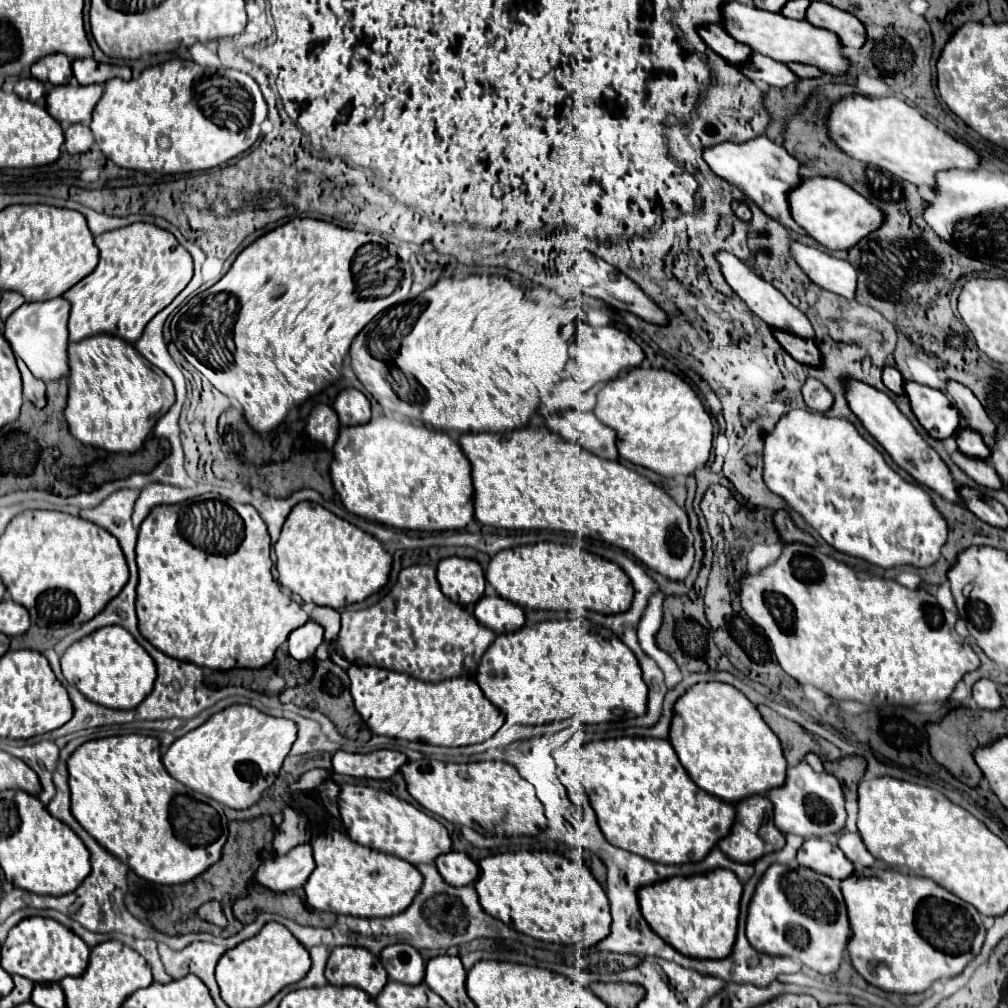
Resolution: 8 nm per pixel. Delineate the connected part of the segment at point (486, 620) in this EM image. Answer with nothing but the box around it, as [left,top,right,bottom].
[474,596,524,634]

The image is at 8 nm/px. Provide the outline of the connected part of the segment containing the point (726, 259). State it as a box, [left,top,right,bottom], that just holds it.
[716,252,816,340]

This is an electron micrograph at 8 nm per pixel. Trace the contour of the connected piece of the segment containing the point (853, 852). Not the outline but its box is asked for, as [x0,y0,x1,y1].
[838,832,874,868]

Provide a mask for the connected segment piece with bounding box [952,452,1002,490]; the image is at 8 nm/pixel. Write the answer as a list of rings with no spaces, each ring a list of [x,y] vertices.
[[[960,452],[952,454],[952,460],[980,486],[986,486],[990,490],[1002,490],[1002,482],[994,470],[994,466],[986,460],[974,460],[974,458],[966,458]]]

